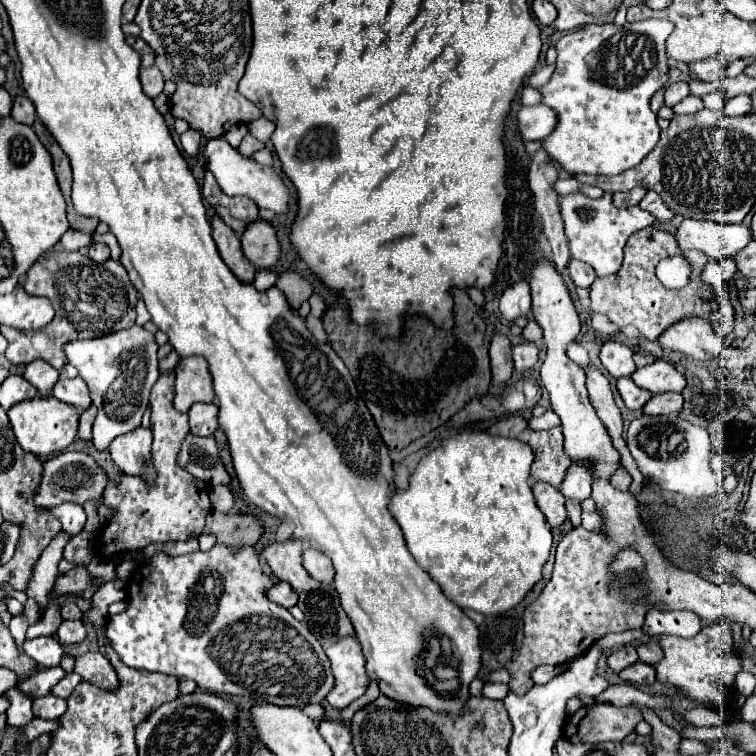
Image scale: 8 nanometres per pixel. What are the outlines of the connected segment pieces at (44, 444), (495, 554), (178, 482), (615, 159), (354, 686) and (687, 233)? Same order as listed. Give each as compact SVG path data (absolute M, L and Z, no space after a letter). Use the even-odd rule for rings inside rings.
M53 395L21 401L21 403L13 405L7 411L7 415L11 421L13 433L17 437L17 443L23 447L23 451L33 453L37 457L49 457L55 451L63 451L65 447L69 447L69 443L75 439L77 427L79 427L79 411L67 403L61 403Z
M465 427L461 433L441 441L441 445L437 449L433 449L431 453L427 453L419 465L415 467L415 471L411 473L409 477L409 487L405 491L399 491L391 497L389 501L389 511L391 515L395 517L395 521L399 523L399 527L403 529L403 535L405 535L405 541L407 541L407 547L411 551L411 555L415 557L415 561L431 575L433 581L437 581L443 589L443 593L459 607L467 607L467 609L473 609L473 611L479 611L483 615L499 615L499 613L505 613L509 609L513 609L517 603L523 601L523 597L527 595L527 591L541 579L541 567L543 563L547 561L549 557L549 549L551 549L551 531L547 527L547 521L543 519L537 503L535 503L535 497L533 497L533 491L531 491L531 485L529 485L529 469L531 469L531 463L533 463L533 451L531 447L527 447L527 443L523 441L517 441L517 439L505 439L505 437L495 437L495 435L489 435L481 429L473 429L473 427Z
M175 371L161 373L157 383L151 389L151 433L153 433L153 465L157 469L157 483L155 487L147 487L143 479L121 475L113 479L113 483L105 489L103 503L111 505L117 513L113 521L107 523L103 529L97 549L105 547L107 543L117 543L117 553L123 551L141 551L149 543L157 541L189 541L197 537L197 533L205 525L205 517L211 509L207 485L195 479L191 473L179 467L177 453L183 445L183 439L189 433L187 415L175 411L173 397L175 397Z
M645 19L645 21L633 23L633 27L631 27L629 23L627 23L625 27L615 27L615 25L611 25L611 23L607 23L607 25L585 25L583 29L575 29L575 31L571 31L571 33L563 35L563 37L557 41L557 45L555 45L555 49L557 49L555 71L553 71L551 79L549 79L543 87L539 87L541 103L547 105L547 107L551 107L551 109L557 113L557 125L555 125L555 129L551 131L551 135L547 135L547 139L541 141L541 147L543 147L543 149L547 151L547 155L549 155L553 161L557 161L567 173L571 173L571 175L587 173L587 175L607 175L607 177L619 175L619 173L623 173L623 171L635 167L635 165L655 147L655 143L659 141L659 125L657 125L657 115L649 109L649 101L651 101L653 93L655 93L657 89L661 89L661 87L665 85L665 81L667 81L669 67L667 67L667 55L665 55L665 39L671 35L671 31L673 31L673 23L669 23L669 21L665 21L665 19ZM633 47L635 47L635 63L633 63L631 57L627 55Z
M343 637L327 647L325 655L329 657L335 675L335 687L327 693L327 701L337 709L345 709L369 687L359 641L355 637Z
M683 219L677 233L681 249L697 249L709 259L729 259L749 243L749 229L745 225L719 225L709 221Z

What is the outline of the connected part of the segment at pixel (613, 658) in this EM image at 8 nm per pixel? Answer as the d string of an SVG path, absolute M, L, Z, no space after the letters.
M623 645L621 649L613 651L613 653L609 655L609 659L607 659L609 667L611 667L615 673L619 673L621 669L625 669L625 667L629 667L631 663L637 663L637 661L639 661L639 659L637 659L637 651L635 651L633 645Z

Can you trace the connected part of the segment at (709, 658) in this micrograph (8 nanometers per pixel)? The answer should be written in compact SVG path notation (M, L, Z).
M727 621L707 625L691 639L661 635L659 645L665 657L655 665L657 681L673 685L675 689L679 689L679 693L683 693L701 707L709 707L721 715L731 713L731 699L737 695L735 675L743 671L743 665L741 659L733 653L731 647L733 635L731 635L731 625Z

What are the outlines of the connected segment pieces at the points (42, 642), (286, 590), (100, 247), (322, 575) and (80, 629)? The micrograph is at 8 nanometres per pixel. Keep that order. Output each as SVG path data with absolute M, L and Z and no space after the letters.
M55 637L27 639L23 645L25 653L43 667L57 667L63 657L63 649Z
M277 583L277 585L273 585L269 589L267 597L273 599L275 603L279 603L281 607L287 607L287 609L293 607L293 605L297 605L297 593L293 591L293 587L289 583Z
M91 243L91 245L87 247L87 253L89 253L89 257L91 257L93 261L97 261L97 263L103 263L103 261L109 259L109 247L103 245L103 243Z
M305 549L303 551L303 567L307 569L307 573L313 579L317 579L321 583L327 583L327 585L333 583L333 575L335 575L333 563L321 551L317 551L317 549Z
M65 619L65 621L61 622L57 635L61 644L78 644L85 639L87 631L81 621Z

